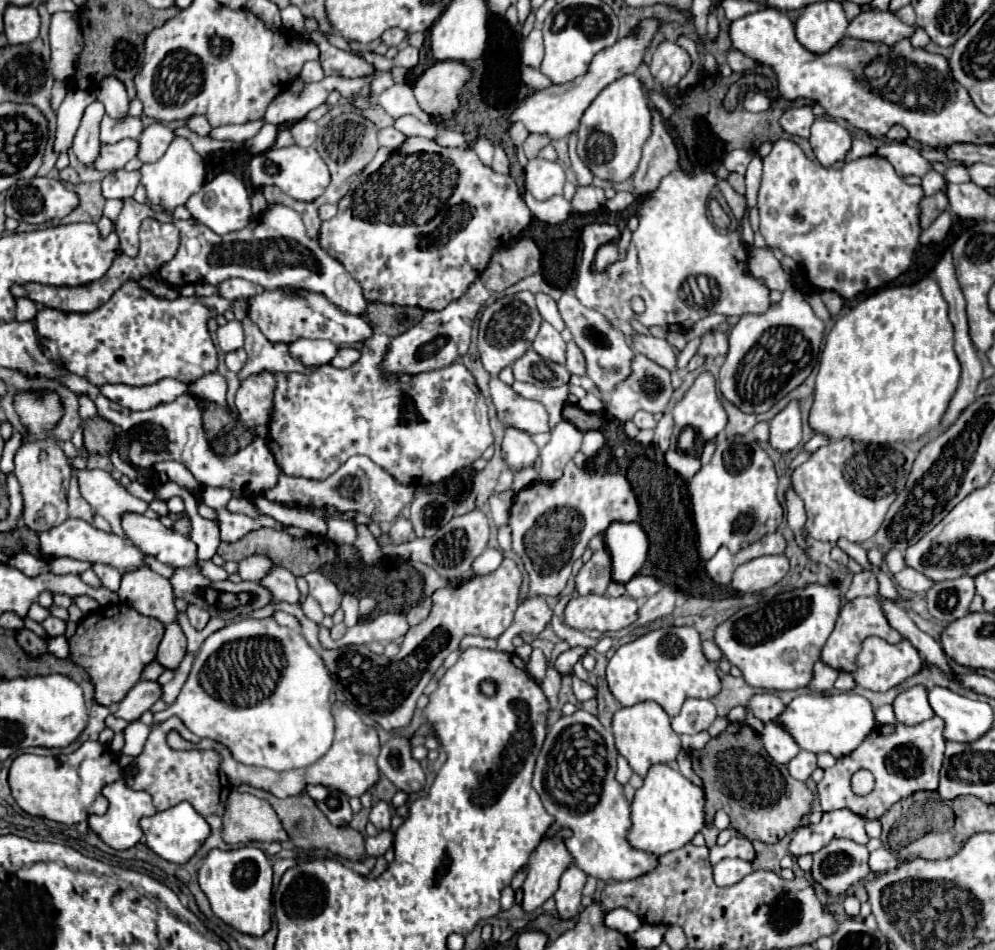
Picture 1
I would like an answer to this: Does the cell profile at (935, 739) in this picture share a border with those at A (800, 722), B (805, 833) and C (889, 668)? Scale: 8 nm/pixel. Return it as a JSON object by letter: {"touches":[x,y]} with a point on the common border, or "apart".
{"A":{"touches":[858,745]},"B":{"touches":[846,809]},"C":"apart"}

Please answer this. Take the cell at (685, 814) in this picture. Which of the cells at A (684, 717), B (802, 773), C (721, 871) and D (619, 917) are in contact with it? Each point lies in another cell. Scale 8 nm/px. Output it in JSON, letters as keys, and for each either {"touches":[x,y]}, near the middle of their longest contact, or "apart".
{"A":"apart","B":"apart","C":"apart","D":"apart"}

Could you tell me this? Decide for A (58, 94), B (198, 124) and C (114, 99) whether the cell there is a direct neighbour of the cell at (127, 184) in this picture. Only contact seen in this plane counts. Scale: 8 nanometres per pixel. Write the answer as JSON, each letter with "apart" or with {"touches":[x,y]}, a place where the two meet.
{"A":"apart","B":"apart","C":"apart"}

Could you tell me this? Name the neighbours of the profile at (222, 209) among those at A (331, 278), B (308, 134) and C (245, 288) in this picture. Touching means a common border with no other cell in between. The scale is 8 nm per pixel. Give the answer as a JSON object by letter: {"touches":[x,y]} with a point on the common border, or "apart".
{"A":{"touches":[218,233]},"B":"apart","C":"apart"}

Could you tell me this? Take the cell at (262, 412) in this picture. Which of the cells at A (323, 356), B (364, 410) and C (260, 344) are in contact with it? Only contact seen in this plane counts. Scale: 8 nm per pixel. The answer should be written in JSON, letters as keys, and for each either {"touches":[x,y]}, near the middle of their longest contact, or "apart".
{"A":"apart","B":{"touches":[272,399]},"C":{"touches":[258,373]}}

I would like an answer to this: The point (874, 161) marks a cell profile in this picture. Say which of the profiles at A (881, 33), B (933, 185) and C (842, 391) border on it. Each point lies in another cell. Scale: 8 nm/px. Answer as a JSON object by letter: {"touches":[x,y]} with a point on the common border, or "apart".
{"A":"apart","B":{"touches":[922,190]},"C":{"touches":[878,288]}}

